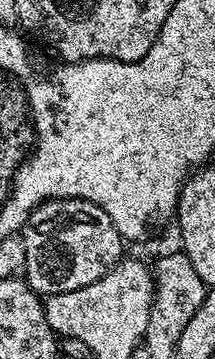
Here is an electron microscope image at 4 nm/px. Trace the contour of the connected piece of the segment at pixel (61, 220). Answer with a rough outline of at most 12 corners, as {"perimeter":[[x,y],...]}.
{"perimeter":[[49,199],[28,215],[26,282],[94,285],[126,247],[106,209]]}

